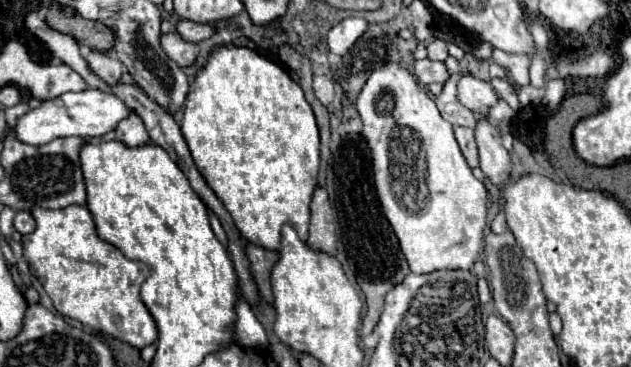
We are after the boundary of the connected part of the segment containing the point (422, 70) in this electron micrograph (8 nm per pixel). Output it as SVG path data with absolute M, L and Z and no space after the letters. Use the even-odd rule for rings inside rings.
M422 59L422 61L414 61L412 67L412 75L416 77L418 85L426 87L430 83L446 83L446 77L450 77L450 71L446 69L446 63L442 61L430 61L430 59Z

